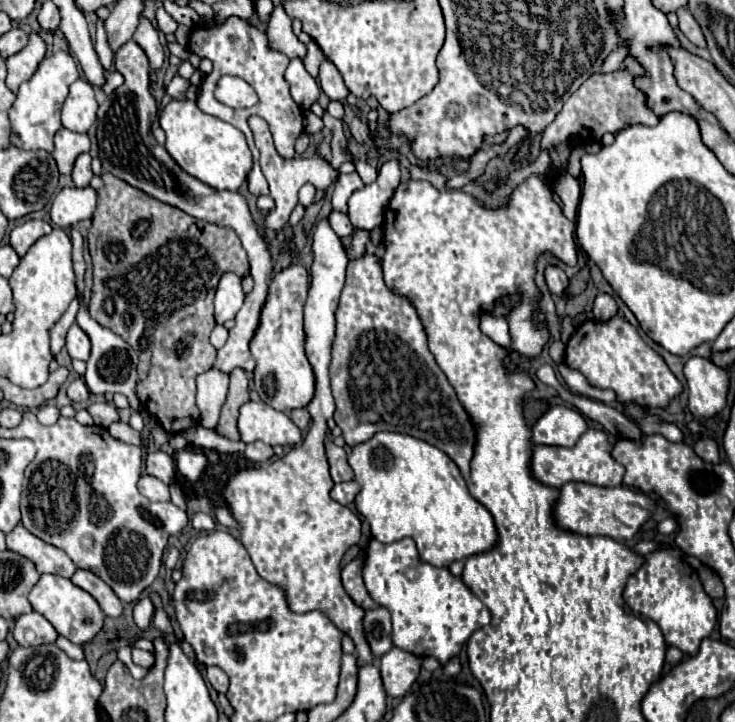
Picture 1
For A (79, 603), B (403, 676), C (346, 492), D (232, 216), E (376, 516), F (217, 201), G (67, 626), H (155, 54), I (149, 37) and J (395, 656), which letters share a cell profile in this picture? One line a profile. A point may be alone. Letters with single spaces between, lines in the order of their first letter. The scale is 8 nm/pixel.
A G
B J
C
D F
E
H I

